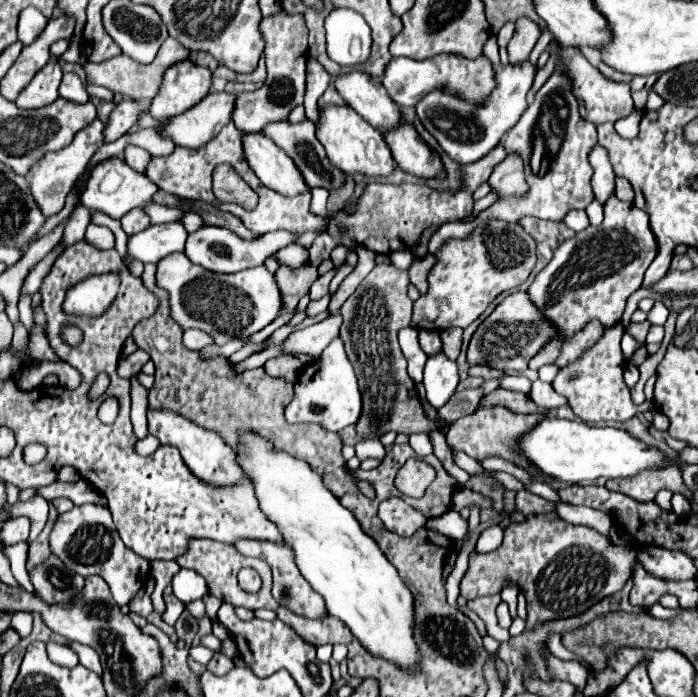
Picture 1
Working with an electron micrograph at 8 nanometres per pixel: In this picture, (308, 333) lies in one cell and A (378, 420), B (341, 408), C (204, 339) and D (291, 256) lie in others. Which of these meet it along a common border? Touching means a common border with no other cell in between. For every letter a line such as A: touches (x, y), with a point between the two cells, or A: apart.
A: touches (341, 323)
B: touches (328, 345)
C: apart
D: apart

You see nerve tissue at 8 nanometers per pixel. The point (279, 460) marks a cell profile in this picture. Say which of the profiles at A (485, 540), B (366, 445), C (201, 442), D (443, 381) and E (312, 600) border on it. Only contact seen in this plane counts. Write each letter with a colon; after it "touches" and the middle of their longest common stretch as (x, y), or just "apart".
A: apart
B: apart
C: touches (237, 463)
D: apart
E: touches (306, 579)

